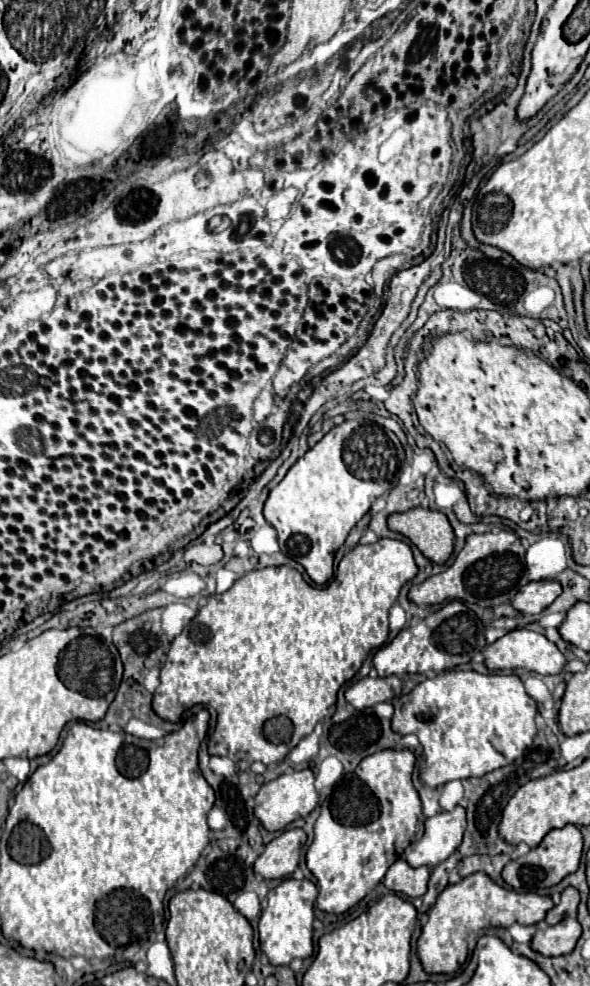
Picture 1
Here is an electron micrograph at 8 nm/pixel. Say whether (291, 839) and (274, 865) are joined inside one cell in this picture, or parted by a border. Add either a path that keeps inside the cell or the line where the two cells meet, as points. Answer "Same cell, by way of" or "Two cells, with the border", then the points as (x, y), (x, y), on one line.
Same cell, by way of (294, 845), (274, 869)

